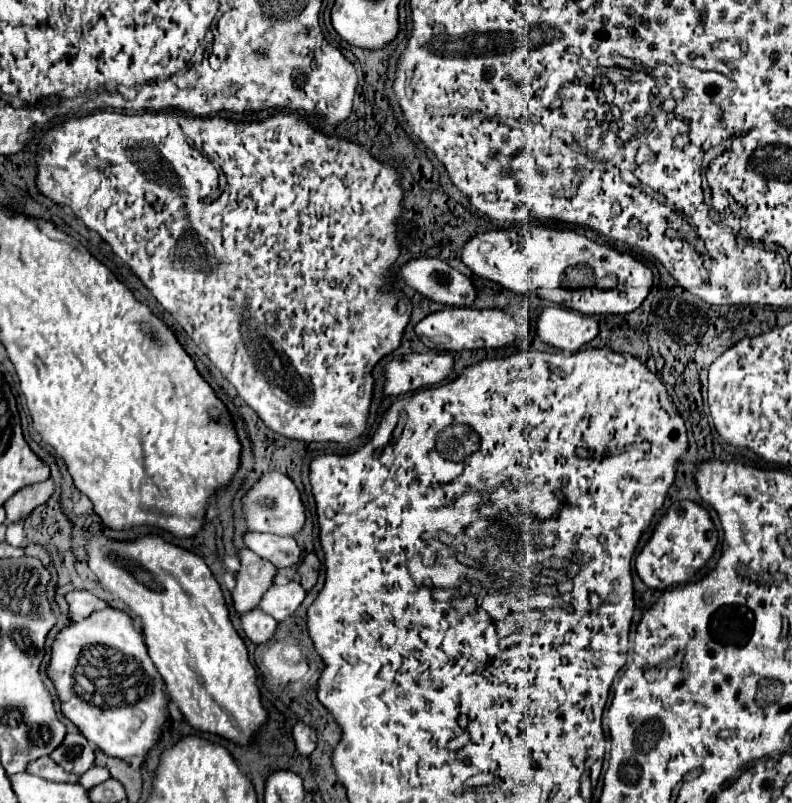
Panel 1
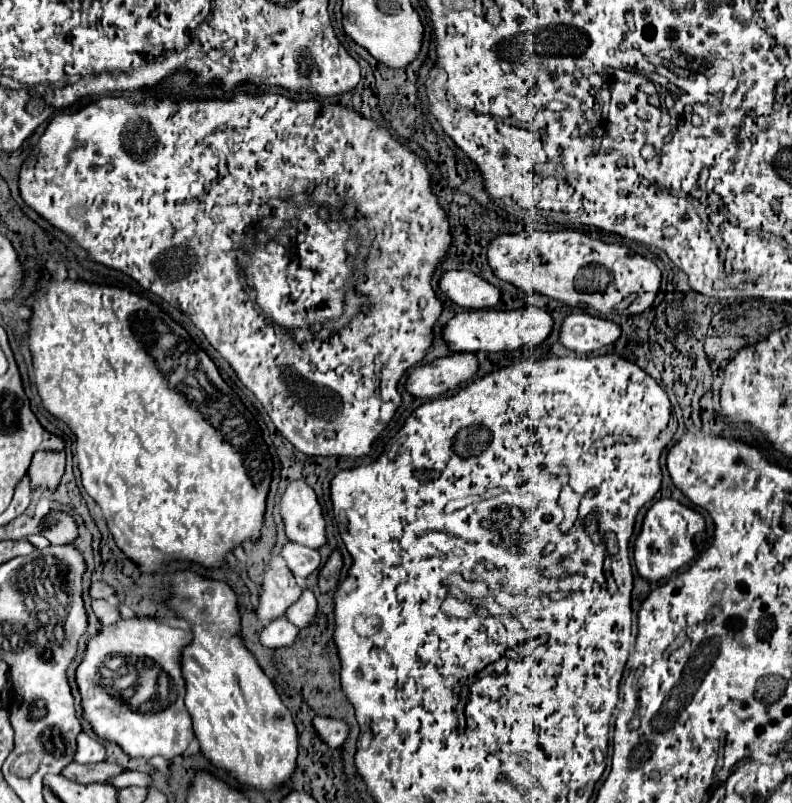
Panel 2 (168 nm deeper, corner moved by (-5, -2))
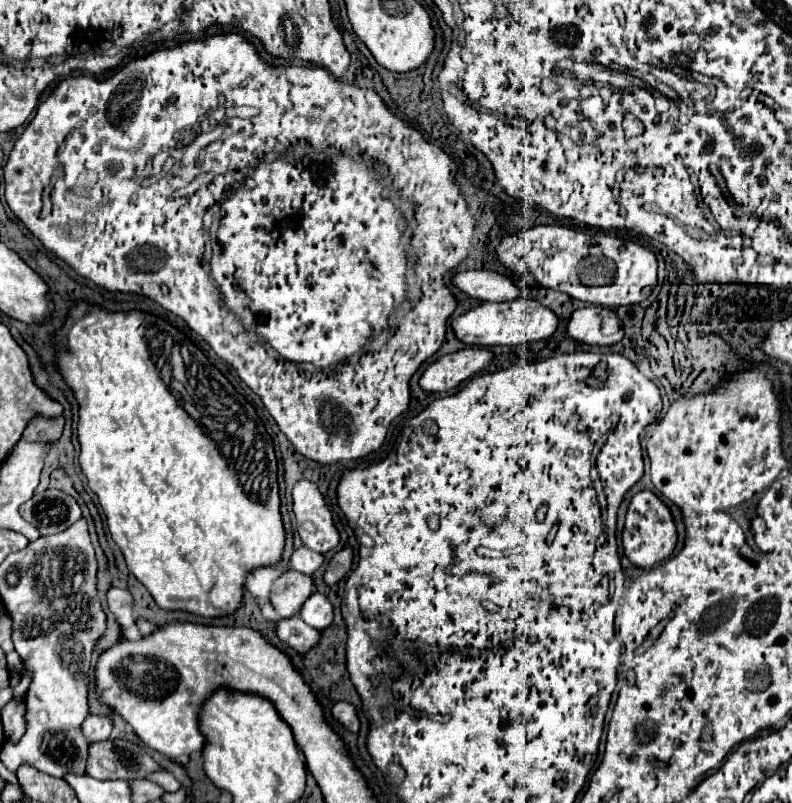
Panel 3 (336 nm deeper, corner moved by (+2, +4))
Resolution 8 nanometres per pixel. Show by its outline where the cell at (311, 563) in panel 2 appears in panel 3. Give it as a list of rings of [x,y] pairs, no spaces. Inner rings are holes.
[[[307,546],[295,550],[291,556],[291,566],[303,574],[313,574],[315,570],[321,568],[321,564],[323,564],[323,554],[317,554]]]

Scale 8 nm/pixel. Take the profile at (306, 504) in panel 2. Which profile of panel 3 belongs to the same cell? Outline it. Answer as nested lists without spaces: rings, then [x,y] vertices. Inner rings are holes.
[[[299,480],[293,488],[293,512],[303,544],[319,554],[333,550],[339,544],[339,530],[317,488],[309,480]]]

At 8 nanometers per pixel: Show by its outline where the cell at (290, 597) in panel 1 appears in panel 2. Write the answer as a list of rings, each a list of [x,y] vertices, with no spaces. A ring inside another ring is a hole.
[[[302,590],[298,602],[294,602],[294,606],[290,606],[290,610],[286,610],[286,618],[298,626],[298,628],[304,628],[310,624],[310,620],[314,618],[316,614],[316,598],[310,590]]]

